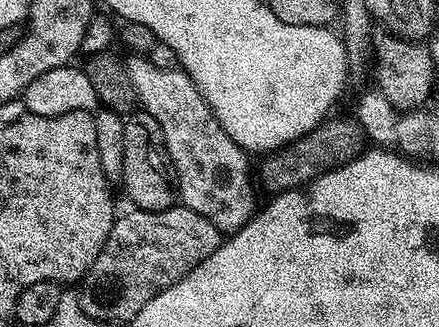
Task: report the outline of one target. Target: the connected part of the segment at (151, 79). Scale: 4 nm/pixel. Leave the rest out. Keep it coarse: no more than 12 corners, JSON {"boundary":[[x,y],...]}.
{"boundary":[[125,61],[178,200],[220,234],[257,212],[248,154],[182,68]]}

